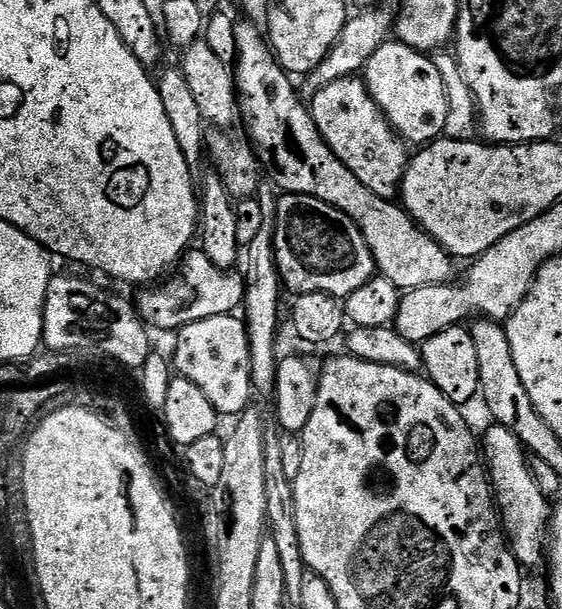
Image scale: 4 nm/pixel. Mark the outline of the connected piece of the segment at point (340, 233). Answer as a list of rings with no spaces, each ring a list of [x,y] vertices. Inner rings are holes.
[[[283,194],[275,226],[275,264],[282,287],[291,294],[324,292],[345,298],[376,275],[375,259],[361,230],[341,210],[312,196]]]

